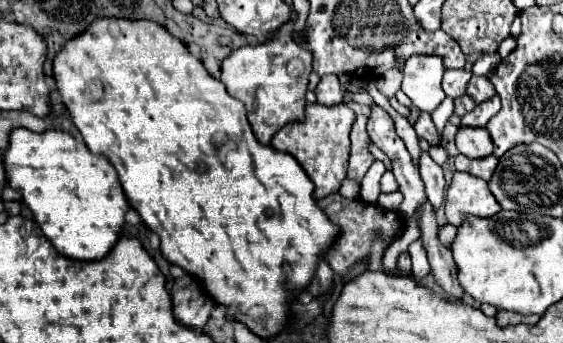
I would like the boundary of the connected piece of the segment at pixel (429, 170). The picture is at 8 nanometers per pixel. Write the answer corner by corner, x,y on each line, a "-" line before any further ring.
422,151
420,153
420,159
418,159
418,167
420,167
420,175
422,175
422,181
426,185
426,195
428,195
428,201
432,201
434,209
440,207
440,203
444,201
444,173
442,173
442,167
436,165
428,151

